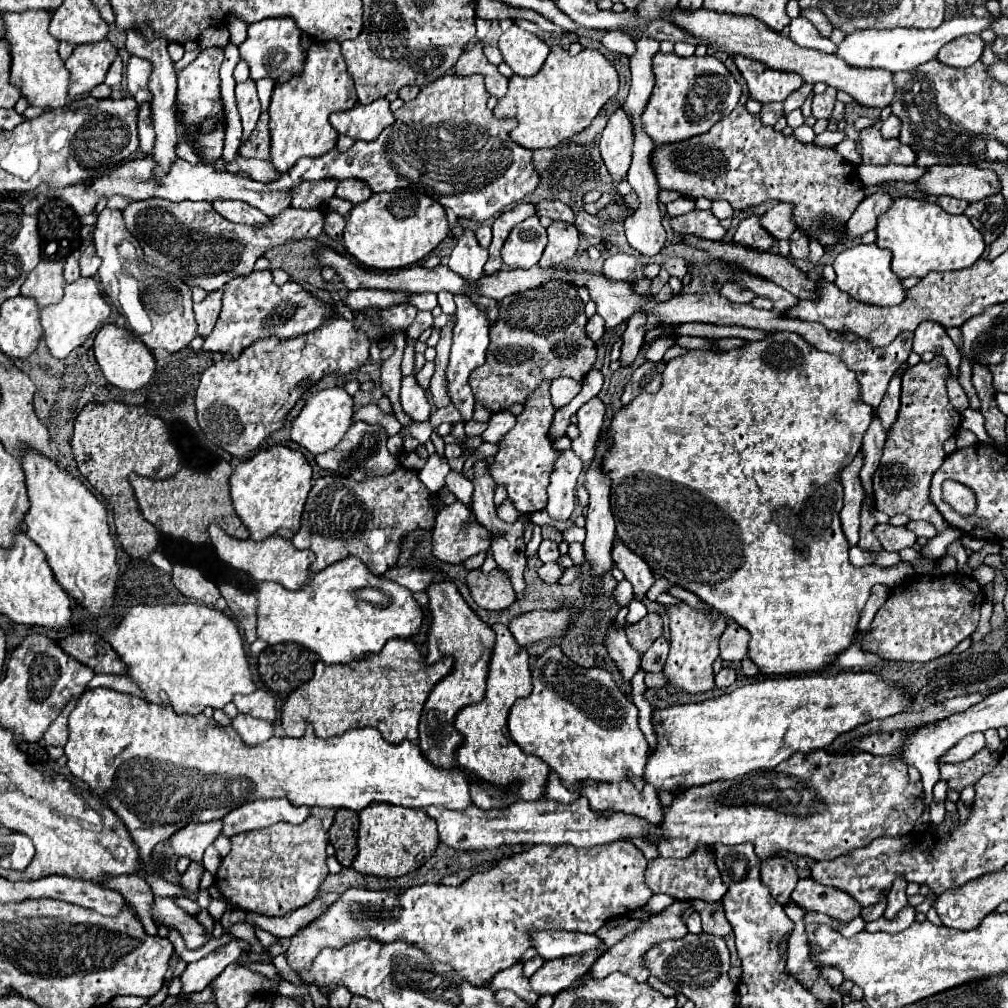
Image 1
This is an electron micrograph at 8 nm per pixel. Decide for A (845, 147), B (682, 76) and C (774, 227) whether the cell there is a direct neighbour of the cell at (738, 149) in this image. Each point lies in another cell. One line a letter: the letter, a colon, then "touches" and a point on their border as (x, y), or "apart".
A: touches (843, 158)
B: touches (701, 132)
C: touches (792, 211)

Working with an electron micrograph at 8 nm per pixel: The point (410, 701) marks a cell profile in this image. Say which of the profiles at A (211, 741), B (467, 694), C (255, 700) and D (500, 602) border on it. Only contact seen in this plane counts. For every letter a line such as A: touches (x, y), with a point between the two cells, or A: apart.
A: touches (347, 730)
B: touches (432, 687)
C: touches (279, 712)
D: apart

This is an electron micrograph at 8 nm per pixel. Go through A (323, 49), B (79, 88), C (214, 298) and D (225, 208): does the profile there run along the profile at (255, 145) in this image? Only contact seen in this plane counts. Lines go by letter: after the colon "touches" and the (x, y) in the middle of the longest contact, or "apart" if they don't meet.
A: touches (269, 133)
B: apart
C: apart
D: apart

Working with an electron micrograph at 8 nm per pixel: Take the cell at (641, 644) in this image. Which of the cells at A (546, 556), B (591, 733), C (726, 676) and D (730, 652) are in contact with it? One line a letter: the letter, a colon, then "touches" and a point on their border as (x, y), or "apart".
A: apart
B: apart
C: apart
D: apart

